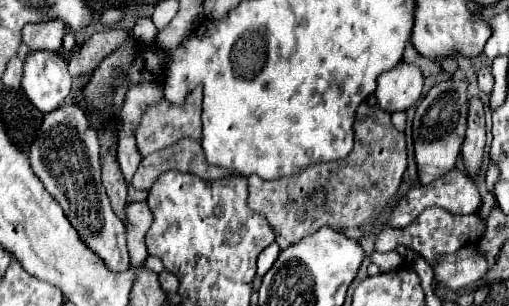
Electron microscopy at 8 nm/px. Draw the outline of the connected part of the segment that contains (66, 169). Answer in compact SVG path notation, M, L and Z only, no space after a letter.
M73 102L45 114L37 138L29 146L29 158L33 172L41 178L49 194L61 204L69 222L77 228L85 244L103 258L111 270L127 270L131 264L125 244L125 224L111 210L109 198L101 184L99 162L99 138L89 126L89 120Z

